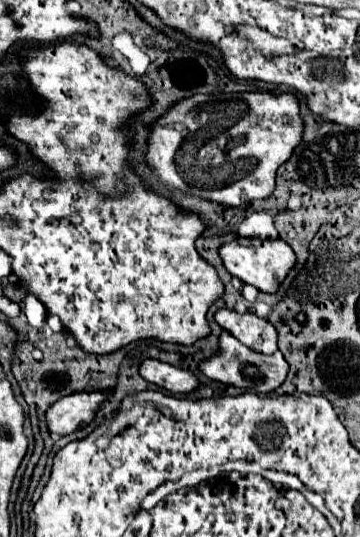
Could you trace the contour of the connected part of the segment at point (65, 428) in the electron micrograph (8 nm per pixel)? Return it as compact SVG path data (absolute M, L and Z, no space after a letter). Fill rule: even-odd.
M76 392L72 396L64 396L46 412L50 432L66 436L82 424L90 424L104 400L106 394L102 392Z

